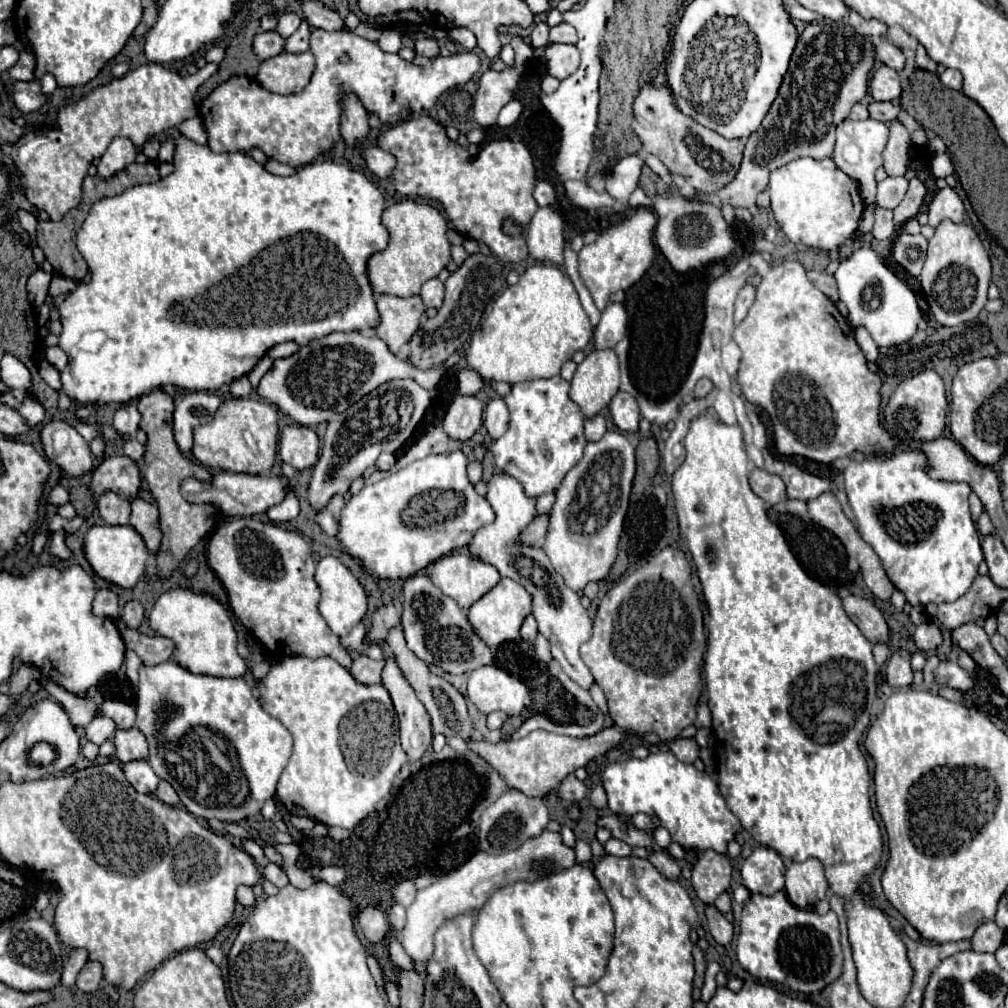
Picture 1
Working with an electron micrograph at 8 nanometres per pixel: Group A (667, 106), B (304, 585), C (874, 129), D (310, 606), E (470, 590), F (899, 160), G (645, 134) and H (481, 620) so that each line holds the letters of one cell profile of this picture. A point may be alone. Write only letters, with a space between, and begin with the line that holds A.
A G
B D
C
E
F
H

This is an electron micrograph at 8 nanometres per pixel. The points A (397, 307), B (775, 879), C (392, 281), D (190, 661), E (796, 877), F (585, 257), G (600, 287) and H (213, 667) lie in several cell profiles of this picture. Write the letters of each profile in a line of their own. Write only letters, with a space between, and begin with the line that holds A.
A
B
C
D H
E
F G

